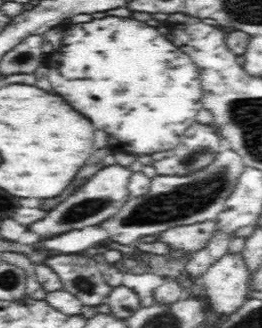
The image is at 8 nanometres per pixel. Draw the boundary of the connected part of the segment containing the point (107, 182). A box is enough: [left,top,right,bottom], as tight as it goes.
[28,164,133,242]

